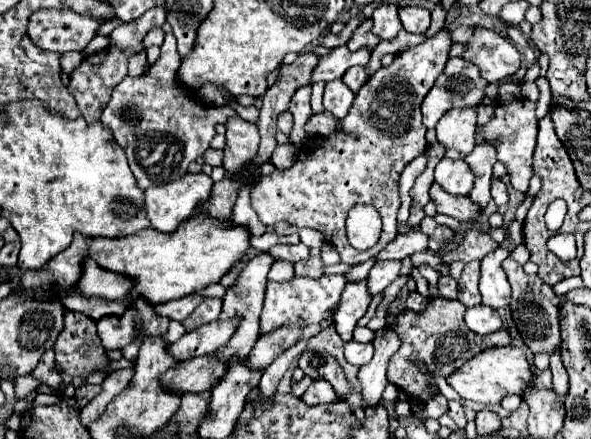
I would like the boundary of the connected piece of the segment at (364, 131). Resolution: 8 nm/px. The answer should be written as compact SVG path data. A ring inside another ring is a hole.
M439 31L437 35L423 41L421 45L397 53L395 61L389 67L381 67L365 83L365 87L357 93L357 97L349 109L349 115L345 119L341 119L341 123L339 123L341 125L339 133L335 133L331 137L309 137L301 145L299 157L291 169L285 169L285 171L275 169L273 173L261 177L259 185L251 193L251 207L257 211L259 219L267 227L273 227L277 221L287 221L295 227L317 229L319 233L323 233L325 241L331 243L339 251L341 261L347 265L363 263L363 261L371 259L373 255L377 255L387 243L391 243L391 239L395 239L395 235L397 235L399 175L407 163L411 163L417 155L423 155L423 151L427 149L427 141L425 141L427 129L421 123L419 107L421 107L421 101L425 99L425 95L429 93L429 89L433 87L435 79L439 77L439 73L445 69L449 49L451 49L449 31ZM357 203L373 205L383 219L381 237L379 237L377 245L367 251L357 251L355 247L351 247L347 241L347 235L345 235L345 217L347 217L349 209Z

